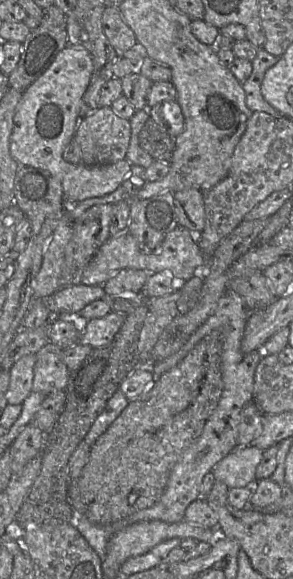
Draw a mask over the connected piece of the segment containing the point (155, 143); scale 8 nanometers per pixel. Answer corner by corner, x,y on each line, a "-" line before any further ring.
148,112
144,117
145,126
139,134
141,147
154,157
155,161
170,163
176,147
176,136
158,119
158,113
153,117

